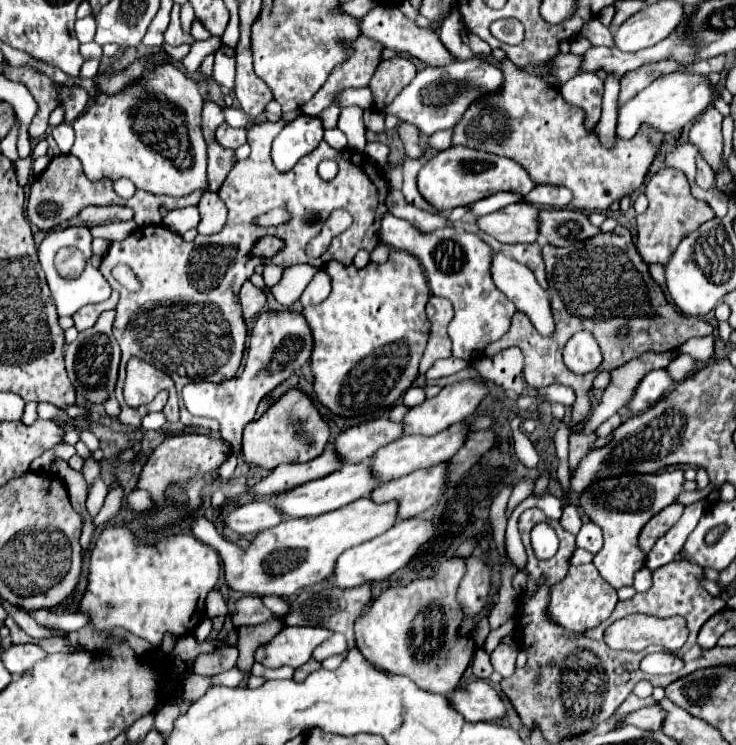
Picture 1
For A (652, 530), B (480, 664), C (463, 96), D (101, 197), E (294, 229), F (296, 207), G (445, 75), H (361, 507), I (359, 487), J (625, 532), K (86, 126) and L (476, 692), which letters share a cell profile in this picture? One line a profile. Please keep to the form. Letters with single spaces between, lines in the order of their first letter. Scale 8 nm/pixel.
A
B
C G
D
E F
H
I
J
K
L

